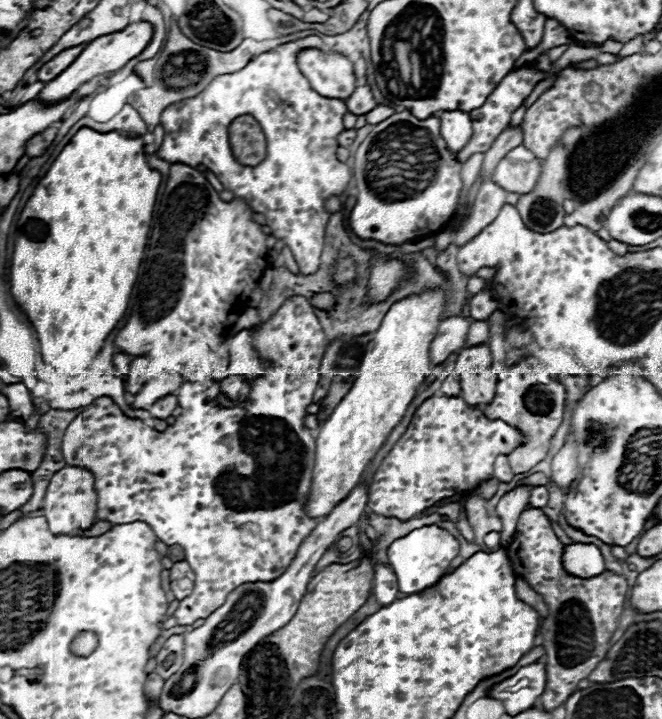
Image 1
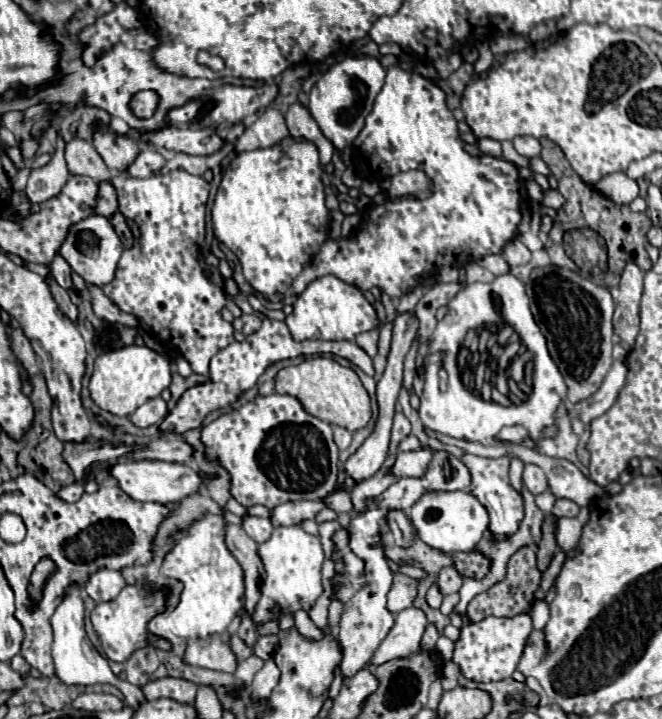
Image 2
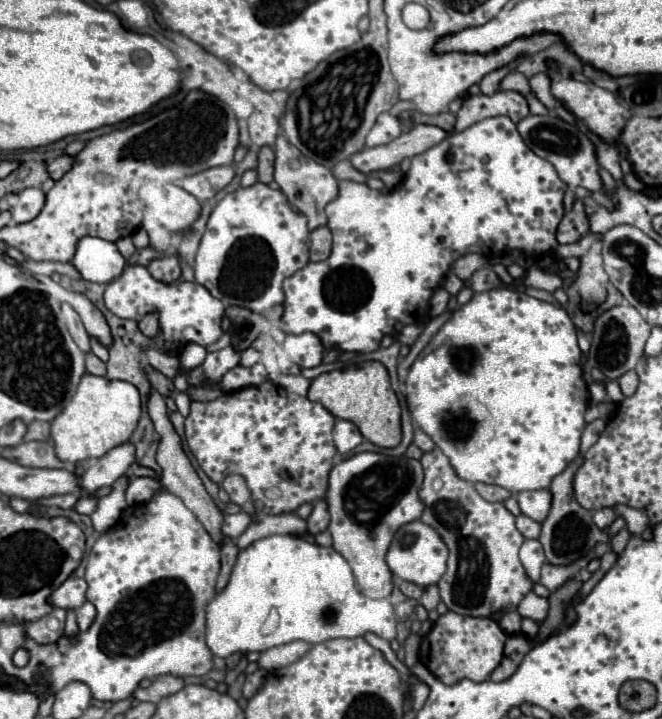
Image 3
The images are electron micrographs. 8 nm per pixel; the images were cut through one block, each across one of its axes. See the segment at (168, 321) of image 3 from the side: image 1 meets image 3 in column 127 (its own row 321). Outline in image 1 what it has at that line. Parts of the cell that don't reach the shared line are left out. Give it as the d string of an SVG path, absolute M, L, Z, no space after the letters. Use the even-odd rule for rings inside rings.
M292 296L288 298L280 308L278 312L266 322L262 324L262 328L256 332L256 350L260 352L262 358L266 358L268 362L272 362L270 366L270 372L260 376L260 380L254 382L252 386L252 392L250 392L250 398L230 410L224 410L218 406L216 398L218 398L218 382L212 382L212 380L206 380L202 384L190 384L190 382L184 382L174 394L178 398L178 404L182 408L182 414L176 418L176 422L172 426L168 426L168 430L164 432L156 432L154 428L148 428L144 426L144 422L140 420L132 420L128 416L122 414L122 410L110 400L110 398L98 398L94 400L90 406L86 406L84 412L80 412L72 422L70 426L66 428L66 434L64 434L64 440L62 440L62 456L66 460L68 466L76 466L76 468L88 468L94 478L96 478L96 494L98 494L98 502L96 502L96 518L98 520L106 520L110 524L130 524L130 522L146 522L154 534L158 536L158 540L162 540L164 544L172 546L172 544L178 544L182 546L184 550L184 556L186 556L186 562L190 564L190 568L196 572L196 584L194 584L194 590L190 596L186 596L184 600L180 600L180 606L176 608L174 612L174 618L178 620L180 626L186 626L186 624L194 624L198 618L206 618L210 616L220 604L224 604L228 592L232 592L232 588L238 588L240 584L246 584L246 582L272 582L276 578L280 578L288 564L292 564L292 560L296 558L296 552L300 548L300 544L304 542L306 536L310 536L310 532L316 528L318 520L306 516L306 510L304 510L304 504L308 500L308 494L310 494L310 484L312 484L312 466L314 466L314 434L312 432L302 432L306 430L304 426L304 416L306 416L306 406L312 402L312 394L316 390L316 384L320 380L320 360L324 356L324 350L328 346L328 340L326 340L326 334L322 332L322 326L316 318L316 314L312 312L312 306L306 298L302 296ZM246 522L252 522L252 524L258 524L260 526L260 542L250 548L250 546L244 546L240 542L240 526L246 524Z

